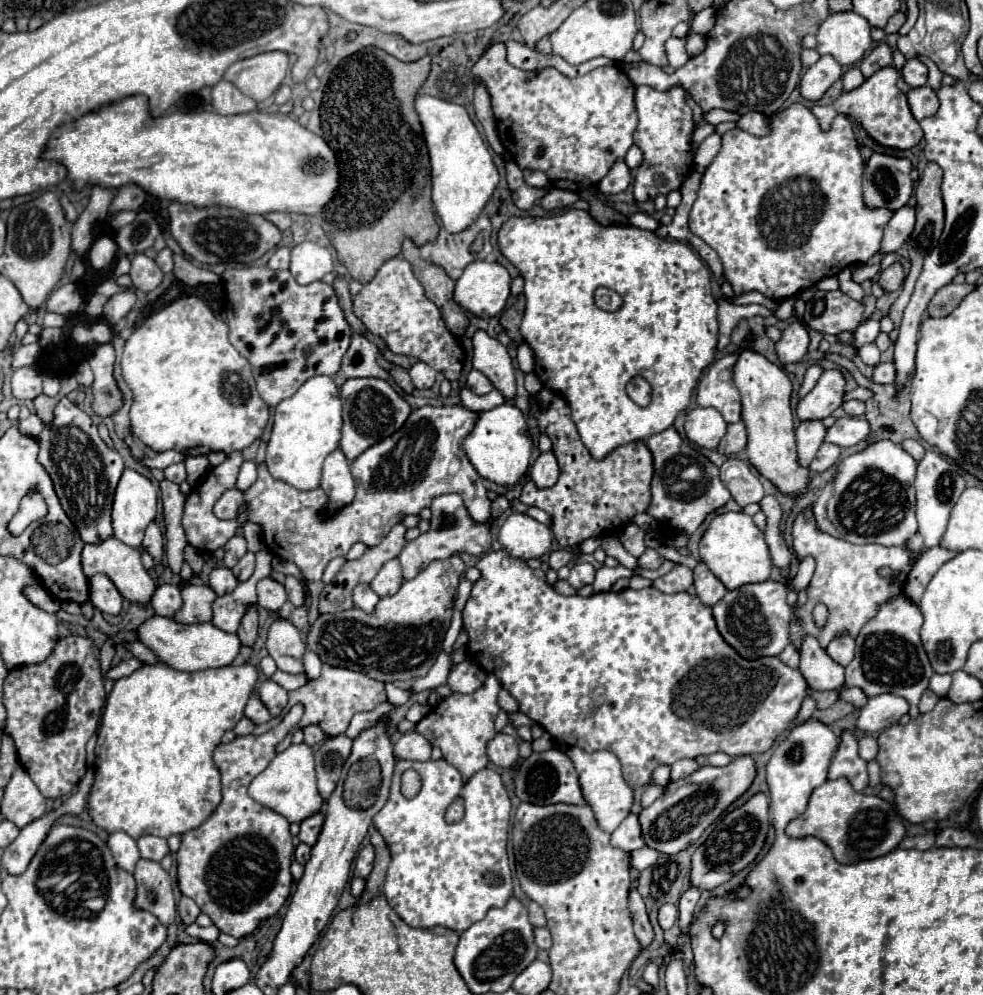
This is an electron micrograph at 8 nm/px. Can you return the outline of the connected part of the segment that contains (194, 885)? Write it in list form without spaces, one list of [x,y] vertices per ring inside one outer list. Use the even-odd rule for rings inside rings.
[[[295,704],[285,718],[267,734],[263,736],[237,736],[229,744],[219,744],[213,752],[213,762],[221,772],[221,786],[223,786],[223,798],[221,804],[215,808],[215,812],[197,828],[185,832],[181,836],[181,848],[177,852],[177,880],[179,880],[179,890],[193,898],[203,914],[207,914],[213,924],[235,938],[245,938],[249,936],[265,918],[271,918],[287,900],[291,892],[291,860],[293,860],[293,838],[289,832],[289,822],[273,812],[267,806],[257,804],[249,794],[247,786],[251,780],[267,768],[267,764],[275,758],[275,746],[299,724],[303,716],[301,704]]]

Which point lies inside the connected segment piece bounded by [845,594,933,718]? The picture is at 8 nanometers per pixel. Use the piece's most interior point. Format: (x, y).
(889, 657)

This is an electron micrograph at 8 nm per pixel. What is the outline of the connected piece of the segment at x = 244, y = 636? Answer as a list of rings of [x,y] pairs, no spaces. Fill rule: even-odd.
[[[249,604],[247,610],[245,610],[245,616],[241,620],[241,626],[237,630],[241,642],[245,646],[253,646],[255,638],[257,638],[257,618],[259,618],[259,612],[257,612],[257,606]]]

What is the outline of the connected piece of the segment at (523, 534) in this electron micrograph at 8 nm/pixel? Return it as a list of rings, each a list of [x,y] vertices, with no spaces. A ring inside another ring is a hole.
[[[513,512],[501,526],[497,540],[515,558],[541,558],[551,550],[553,532],[527,514]]]

